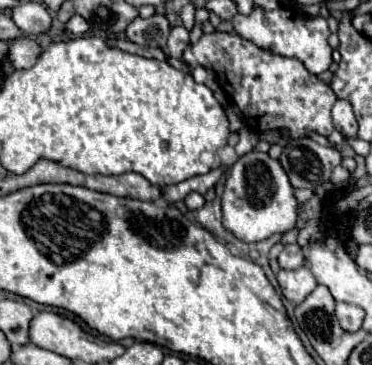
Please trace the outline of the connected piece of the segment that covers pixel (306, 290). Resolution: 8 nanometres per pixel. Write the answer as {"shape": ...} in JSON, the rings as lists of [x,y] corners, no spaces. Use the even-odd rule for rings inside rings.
{"shape":[[[300,267],[300,269],[294,269],[294,271],[280,269],[276,273],[276,279],[278,279],[278,285],[282,289],[282,295],[296,305],[302,303],[314,291],[314,287],[318,285],[308,267]]]}

